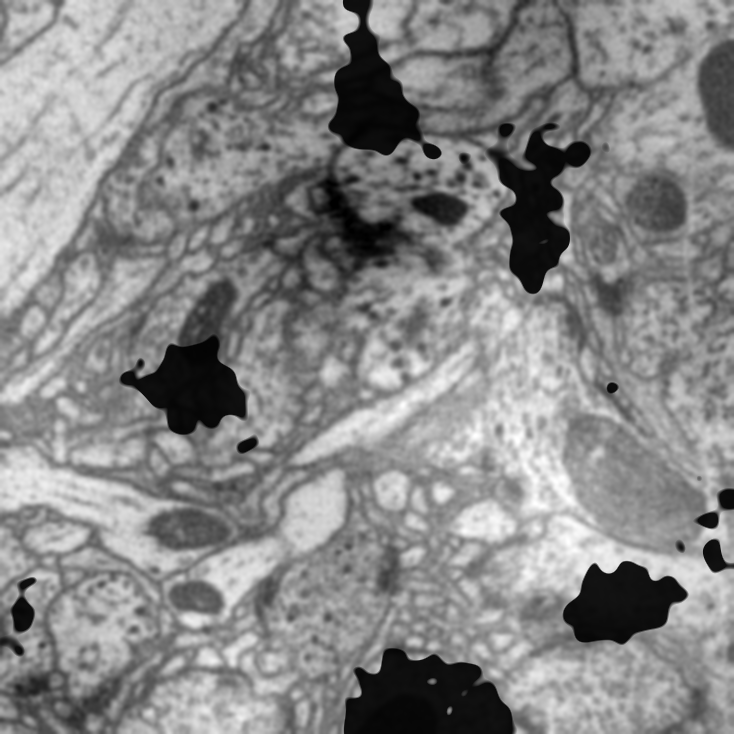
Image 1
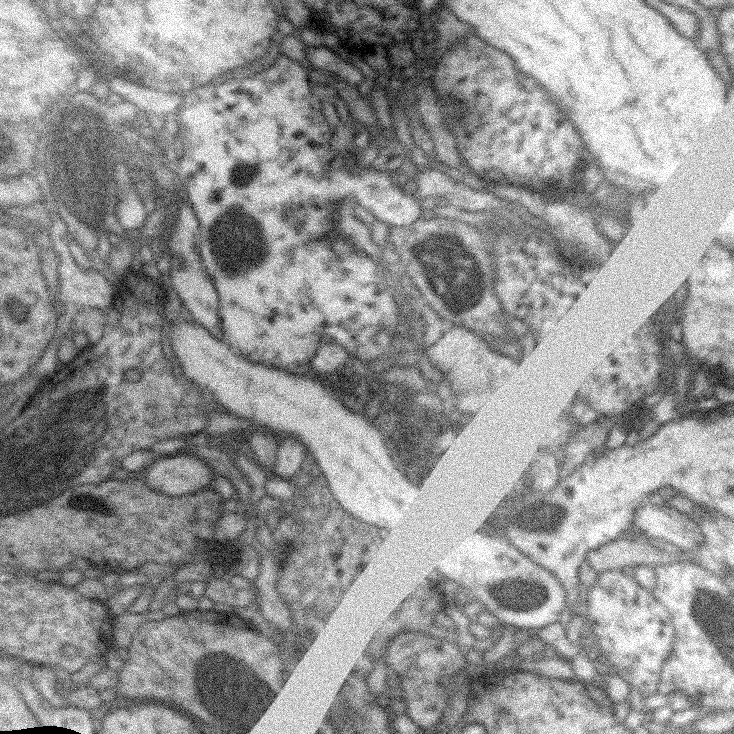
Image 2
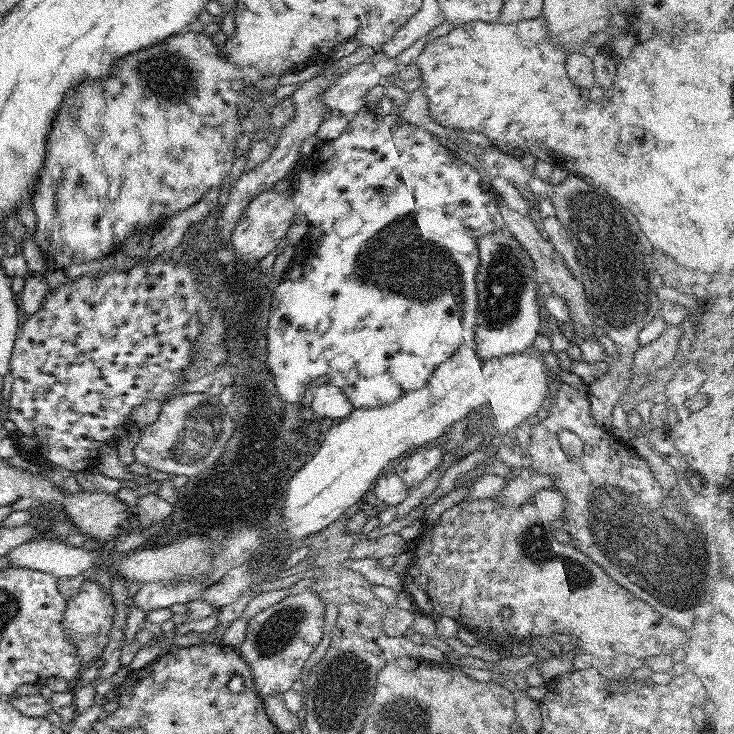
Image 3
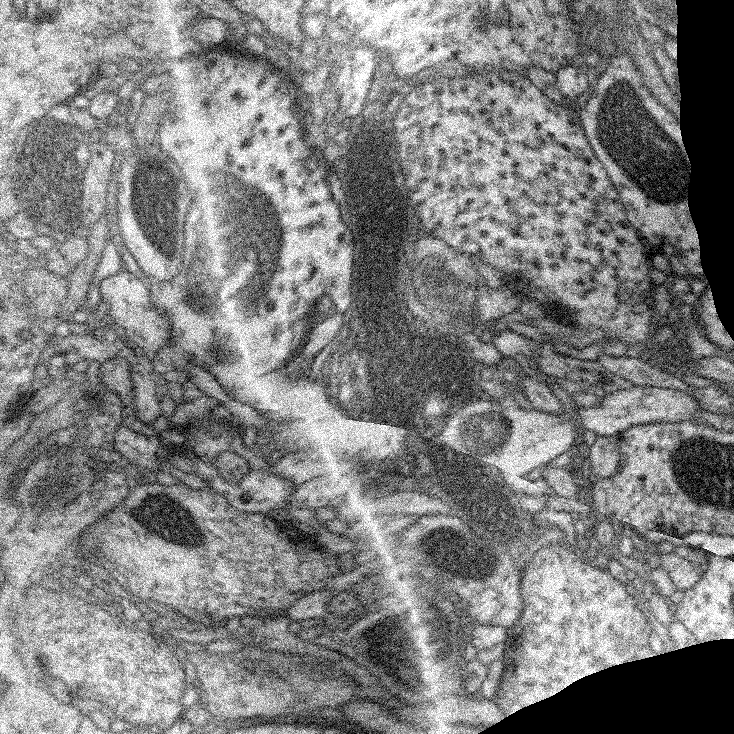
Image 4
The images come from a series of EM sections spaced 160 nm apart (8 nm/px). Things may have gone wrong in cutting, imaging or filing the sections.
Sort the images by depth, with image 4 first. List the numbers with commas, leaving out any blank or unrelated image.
4, 3, 2, 1

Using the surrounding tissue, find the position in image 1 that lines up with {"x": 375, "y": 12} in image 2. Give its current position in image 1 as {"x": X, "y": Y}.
{"x": 282, "y": 60}

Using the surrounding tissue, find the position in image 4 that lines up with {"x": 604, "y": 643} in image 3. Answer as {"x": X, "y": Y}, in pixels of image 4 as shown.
{"x": 120, "y": 567}

